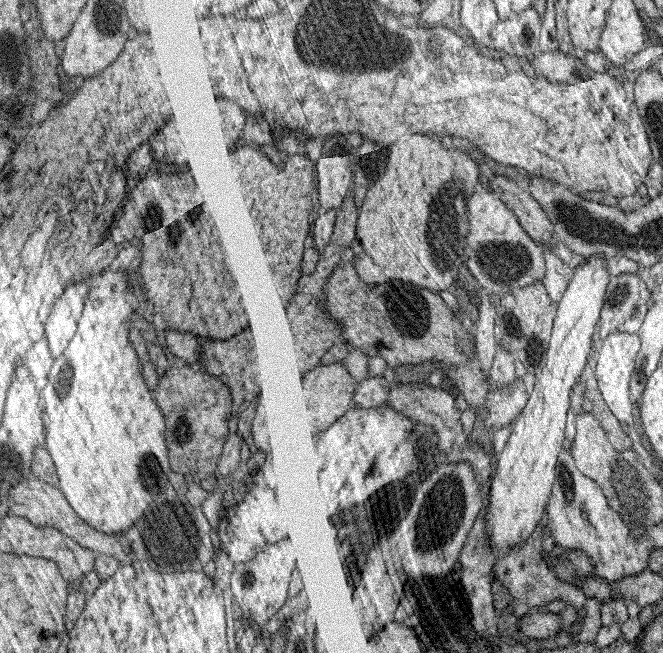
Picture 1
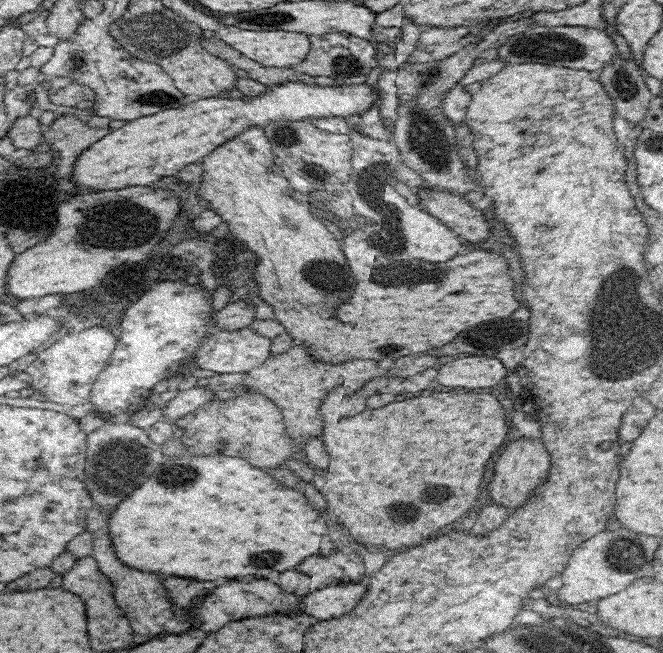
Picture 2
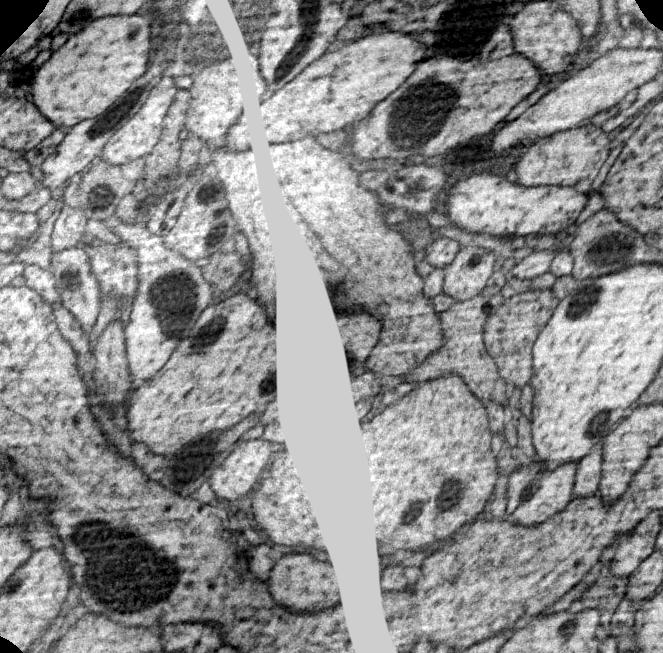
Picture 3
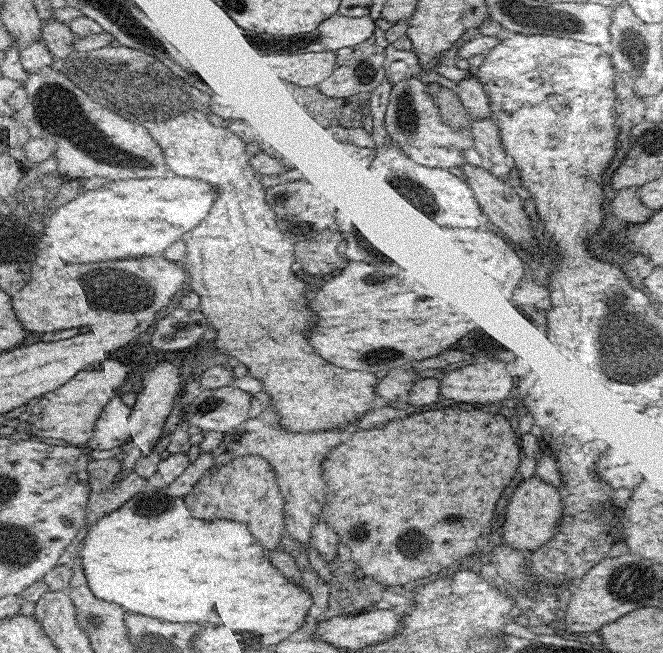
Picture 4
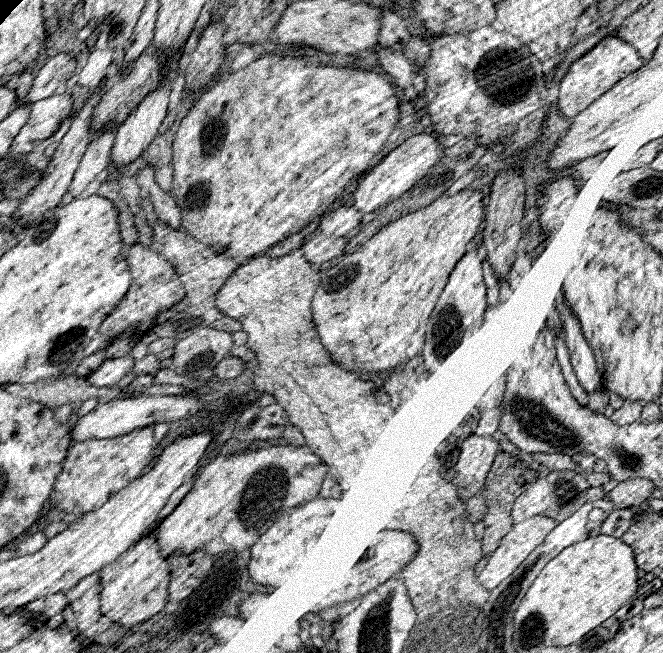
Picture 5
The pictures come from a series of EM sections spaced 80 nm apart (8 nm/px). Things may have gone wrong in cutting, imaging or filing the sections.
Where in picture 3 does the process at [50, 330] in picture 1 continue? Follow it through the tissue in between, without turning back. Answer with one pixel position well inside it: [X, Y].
[553, 492]

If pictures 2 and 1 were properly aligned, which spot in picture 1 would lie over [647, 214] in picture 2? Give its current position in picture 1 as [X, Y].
[459, 37]

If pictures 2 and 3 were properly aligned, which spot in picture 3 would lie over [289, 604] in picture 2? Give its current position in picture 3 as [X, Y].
[615, 474]

